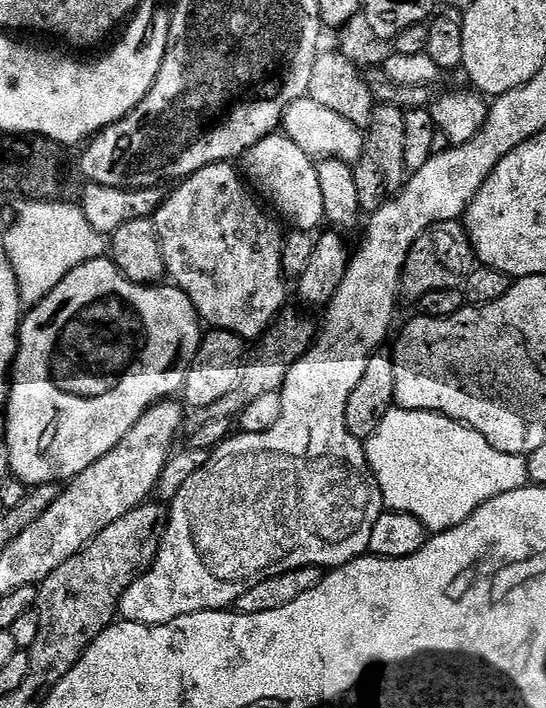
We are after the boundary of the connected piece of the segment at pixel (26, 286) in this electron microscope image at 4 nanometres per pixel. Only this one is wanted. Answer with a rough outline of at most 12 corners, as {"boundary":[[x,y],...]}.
{"boundary":[[28,198],[2,246],[31,310],[105,255],[79,203]]}

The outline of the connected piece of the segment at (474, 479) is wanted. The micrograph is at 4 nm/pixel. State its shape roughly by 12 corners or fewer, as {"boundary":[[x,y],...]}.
{"boundary":[[394,406],[363,441],[385,509],[445,532],[529,487],[525,457]]}

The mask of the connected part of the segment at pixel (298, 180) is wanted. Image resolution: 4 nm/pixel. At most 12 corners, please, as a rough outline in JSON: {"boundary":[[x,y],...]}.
{"boundary":[[273,134],[244,153],[247,183],[311,233],[325,223],[316,164]]}

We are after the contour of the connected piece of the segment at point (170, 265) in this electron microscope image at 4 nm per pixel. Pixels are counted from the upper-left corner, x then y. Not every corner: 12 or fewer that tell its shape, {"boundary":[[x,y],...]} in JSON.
{"boundary":[[211,164],[165,195],[164,271],[209,329],[286,308],[286,236]]}

